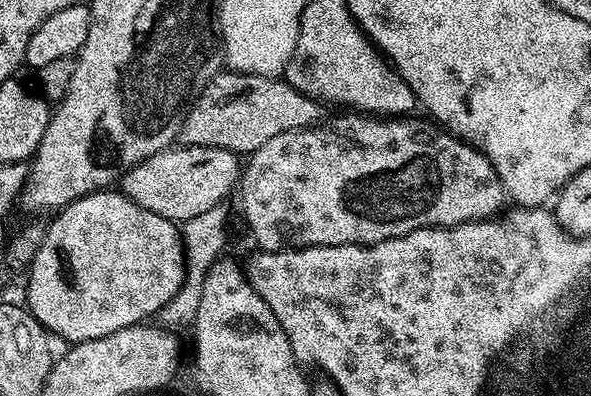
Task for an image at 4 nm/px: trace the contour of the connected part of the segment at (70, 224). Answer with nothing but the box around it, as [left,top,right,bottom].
[26,189,184,344]

